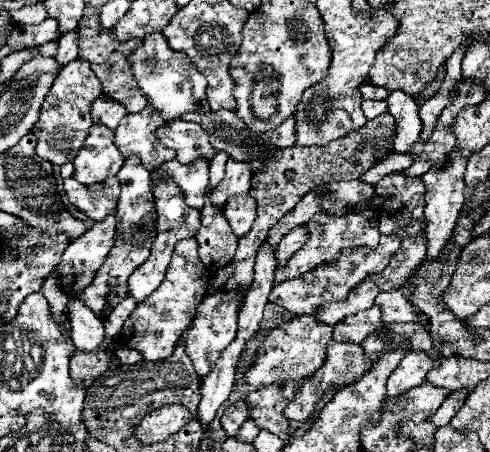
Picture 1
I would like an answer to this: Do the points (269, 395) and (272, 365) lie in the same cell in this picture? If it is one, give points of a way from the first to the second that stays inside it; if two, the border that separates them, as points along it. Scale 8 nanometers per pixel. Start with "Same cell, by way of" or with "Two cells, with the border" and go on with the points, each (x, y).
Two cells, with the border (253, 389), (269, 386), (273, 383), (281, 383), (281, 381), (301, 381)

